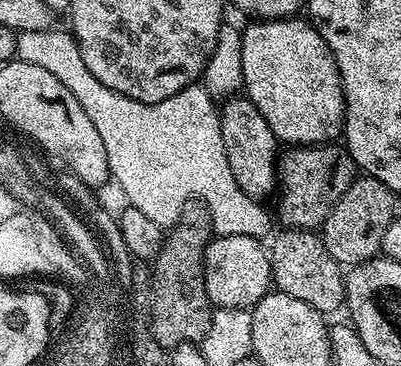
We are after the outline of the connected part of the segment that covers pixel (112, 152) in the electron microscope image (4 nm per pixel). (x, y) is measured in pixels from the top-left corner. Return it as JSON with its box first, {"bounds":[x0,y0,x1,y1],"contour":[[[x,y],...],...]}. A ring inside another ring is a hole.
{"bounds":[17,28,270,238],"contour":[[[58,28],[18,33],[17,60],[36,63],[36,67],[58,67],[64,75],[63,81],[71,88],[100,89],[100,105],[85,105],[84,115],[92,119],[92,127],[100,134],[111,169],[119,167],[129,173],[126,179],[134,191],[129,206],[148,215],[152,223],[170,227],[183,216],[185,205],[193,197],[199,197],[214,216],[212,229],[217,236],[265,238],[270,217],[259,202],[240,191],[236,175],[232,175],[232,167],[228,167],[220,109],[217,104],[214,106],[215,98],[206,86],[192,84],[155,105],[125,97],[112,91],[112,87],[104,87],[104,83],[84,67],[73,32]]]}

